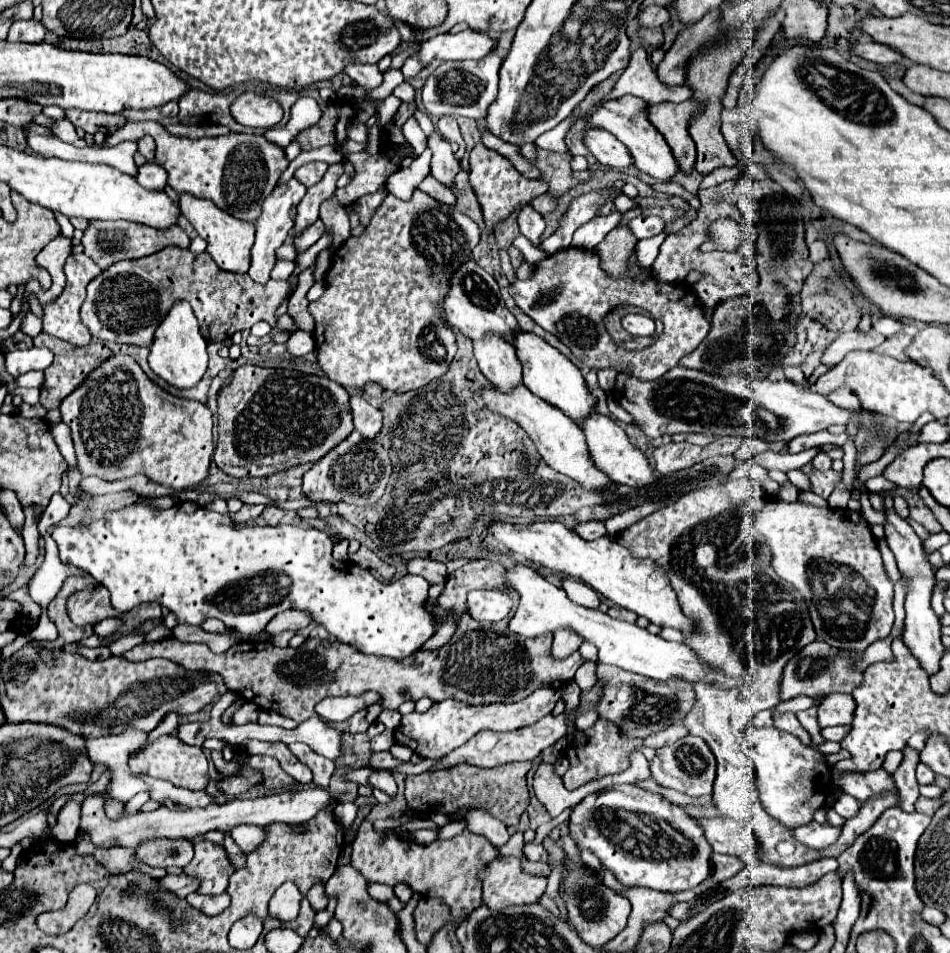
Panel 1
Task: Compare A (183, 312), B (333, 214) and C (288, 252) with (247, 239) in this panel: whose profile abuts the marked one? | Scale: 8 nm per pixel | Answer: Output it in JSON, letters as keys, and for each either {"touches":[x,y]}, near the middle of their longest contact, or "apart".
{"A":"apart","B":"apart","C":"apart"}

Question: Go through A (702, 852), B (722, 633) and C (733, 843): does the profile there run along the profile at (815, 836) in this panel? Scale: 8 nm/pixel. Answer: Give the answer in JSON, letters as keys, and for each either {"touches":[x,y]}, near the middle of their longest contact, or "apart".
{"A":"apart","B":{"touches":[821,848]},"C":"apart"}

